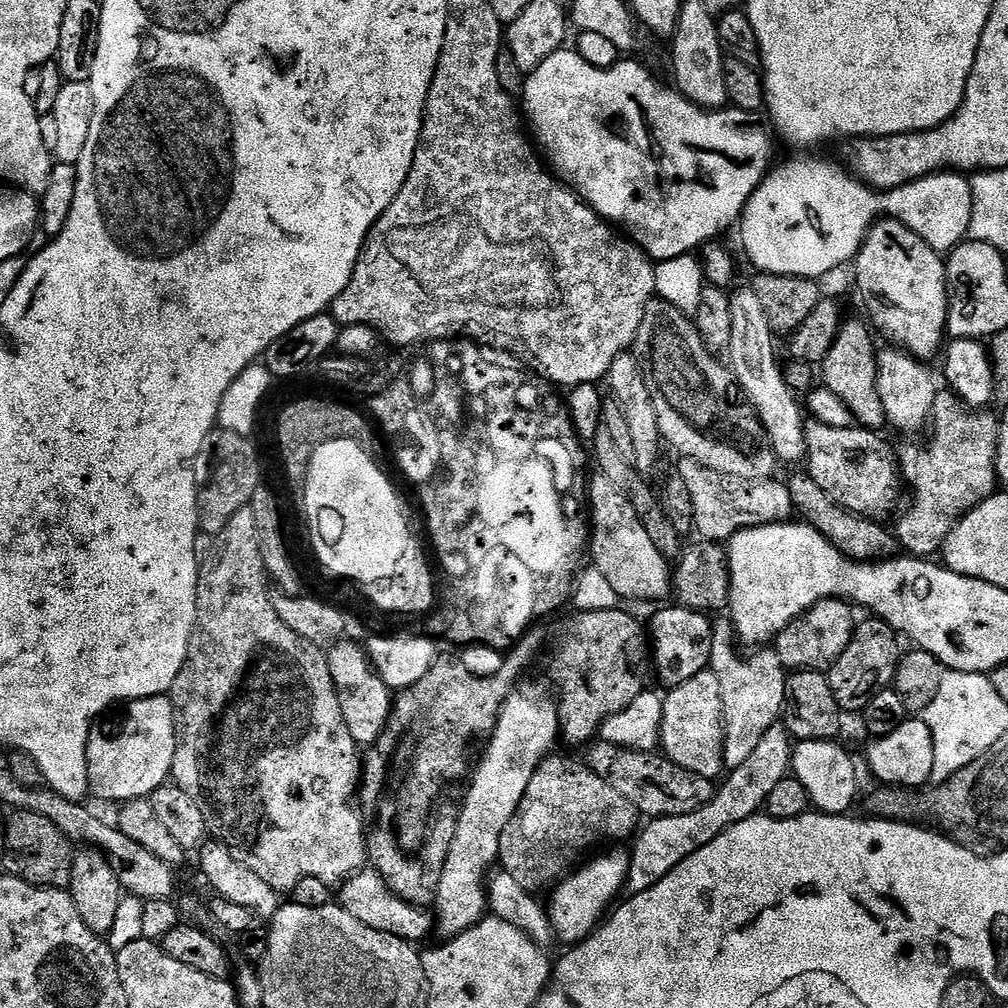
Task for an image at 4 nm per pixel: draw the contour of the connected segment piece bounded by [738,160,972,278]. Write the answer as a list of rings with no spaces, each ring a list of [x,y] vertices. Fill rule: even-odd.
[[[788,160],[785,164],[777,163],[775,167],[769,171],[768,175],[764,177],[764,181],[756,187],[754,194],[748,200],[748,204],[744,208],[744,214],[738,221],[738,229],[740,228],[740,240],[744,243],[744,252],[748,255],[750,263],[756,267],[761,273],[769,272],[775,276],[806,276],[809,278],[817,278],[825,274],[826,271],[832,270],[835,267],[842,267],[844,265],[851,265],[855,261],[856,256],[860,253],[860,247],[864,244],[864,239],[868,237],[868,229],[885,215],[884,212],[889,208],[889,213],[896,214],[899,210],[899,204],[904,204],[904,213],[899,217],[902,226],[907,228],[914,228],[917,230],[925,230],[924,228],[940,228],[940,232],[936,232],[930,236],[931,243],[937,249],[944,250],[949,246],[957,243],[958,237],[956,232],[963,233],[970,226],[970,214],[972,213],[972,186],[971,183],[963,175],[954,172],[935,172],[933,176],[927,176],[921,180],[910,182],[906,186],[898,186],[897,188],[889,189],[888,196],[883,200],[881,193],[875,188],[867,186],[855,186],[856,188],[816,188],[816,164],[812,160]]]

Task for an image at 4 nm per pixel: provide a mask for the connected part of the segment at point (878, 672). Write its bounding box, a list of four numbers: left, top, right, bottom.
[826,618,902,713]

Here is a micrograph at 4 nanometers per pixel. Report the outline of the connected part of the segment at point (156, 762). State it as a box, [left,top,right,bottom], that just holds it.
[86,695,176,802]

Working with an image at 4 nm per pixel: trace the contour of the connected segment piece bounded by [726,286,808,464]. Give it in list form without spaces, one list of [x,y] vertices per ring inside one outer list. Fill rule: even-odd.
[[[750,286],[737,287],[731,293],[730,302],[730,350],[726,357],[727,363],[732,363],[732,372],[740,383],[746,399],[752,403],[751,411],[755,419],[766,430],[768,441],[776,451],[777,461],[796,464],[805,459],[808,454],[804,425],[806,423],[802,404],[797,393],[790,390],[784,381],[782,360],[776,357],[776,340],[770,322],[766,322],[766,313],[758,302],[758,294]]]

